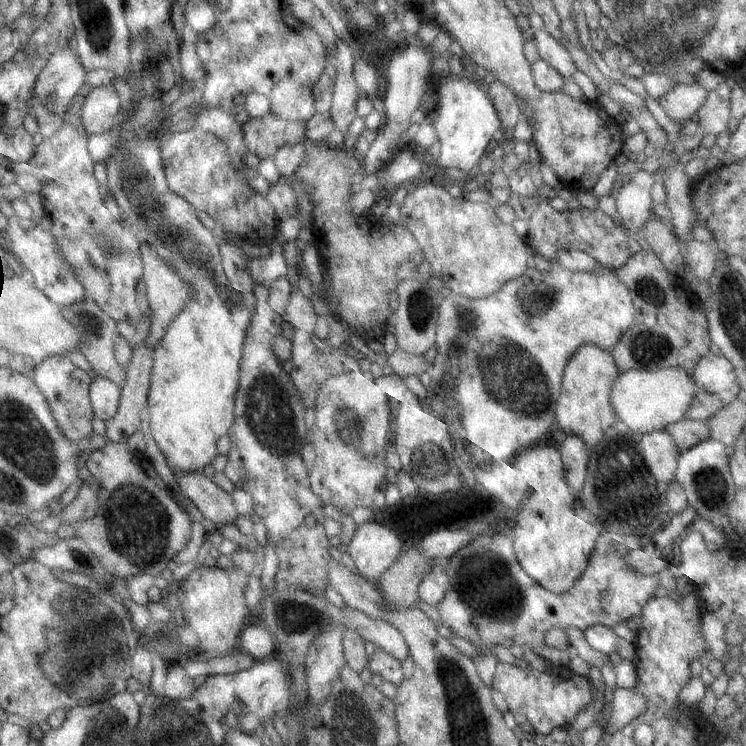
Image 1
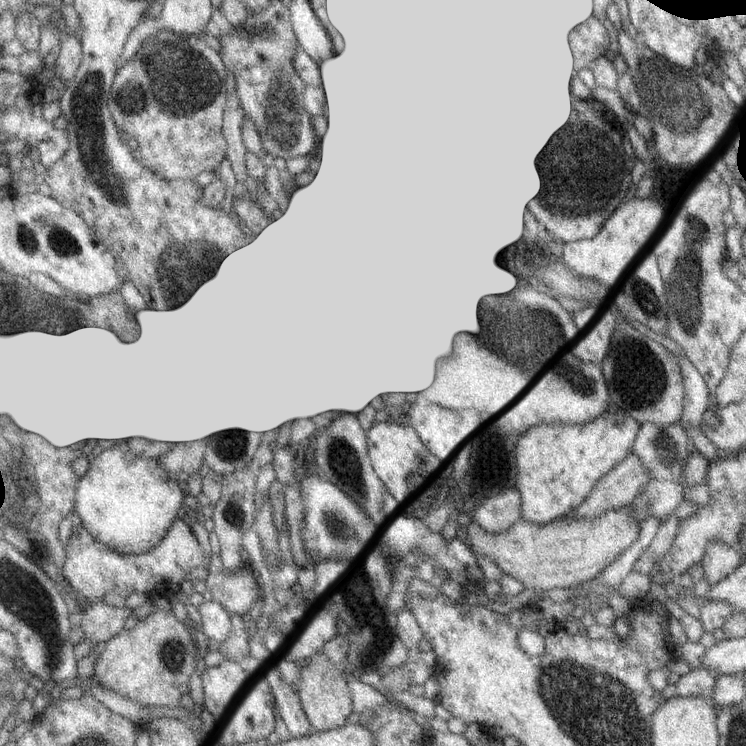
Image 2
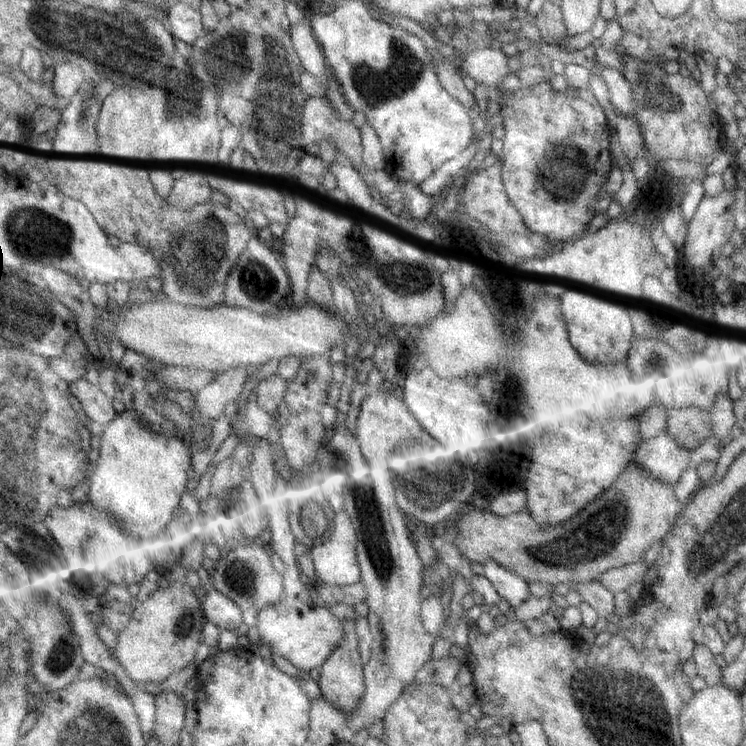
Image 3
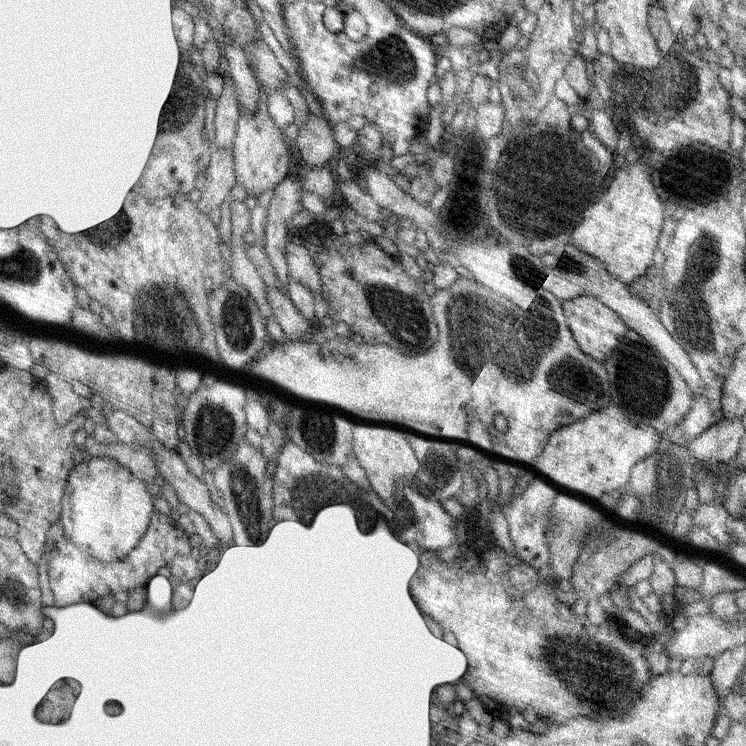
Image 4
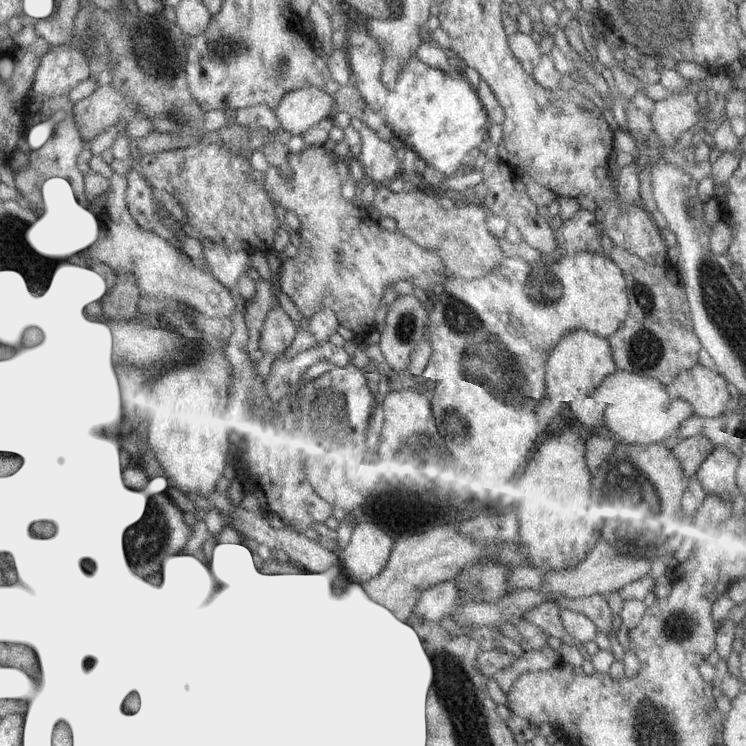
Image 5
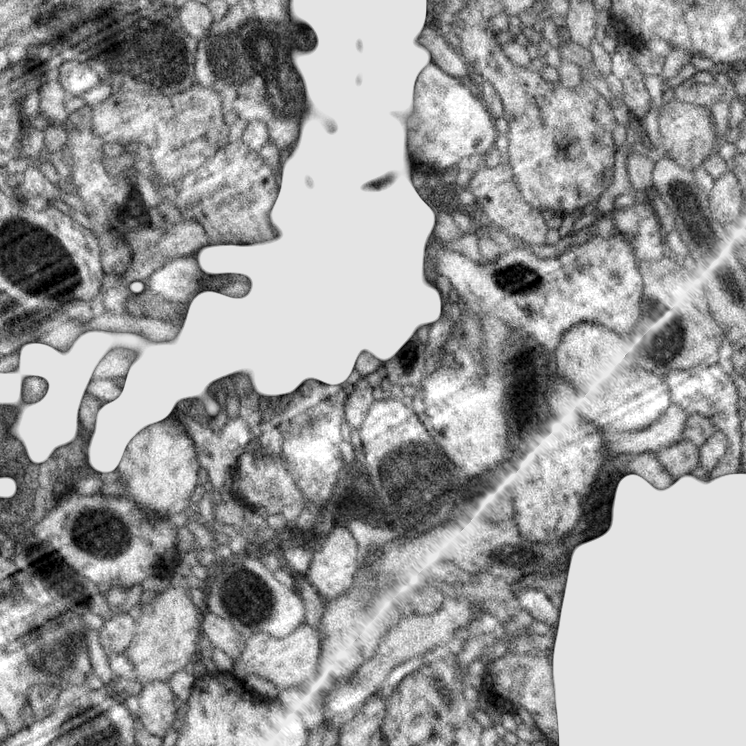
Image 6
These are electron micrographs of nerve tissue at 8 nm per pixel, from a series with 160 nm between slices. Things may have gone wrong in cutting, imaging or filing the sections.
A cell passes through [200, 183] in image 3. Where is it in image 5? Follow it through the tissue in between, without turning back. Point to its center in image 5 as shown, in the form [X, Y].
[122, 303]

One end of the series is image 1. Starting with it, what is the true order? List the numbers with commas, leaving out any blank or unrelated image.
1, 5, 6, 3, 2, 4

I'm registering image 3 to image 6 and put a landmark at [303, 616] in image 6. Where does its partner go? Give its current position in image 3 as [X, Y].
[316, 603]

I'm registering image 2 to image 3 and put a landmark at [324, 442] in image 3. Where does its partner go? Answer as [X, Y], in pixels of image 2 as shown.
[338, 456]

